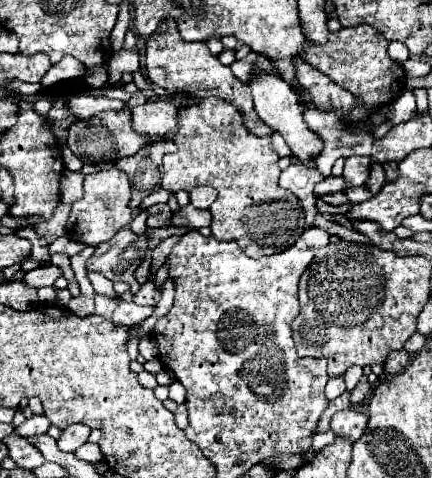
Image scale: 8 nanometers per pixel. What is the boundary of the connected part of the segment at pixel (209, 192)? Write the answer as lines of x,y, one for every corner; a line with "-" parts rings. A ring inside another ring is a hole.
197,186
197,188
193,188
189,192
189,196
191,196
191,204
195,208
209,208
217,198
217,190
213,190
209,186
207,188
205,186

